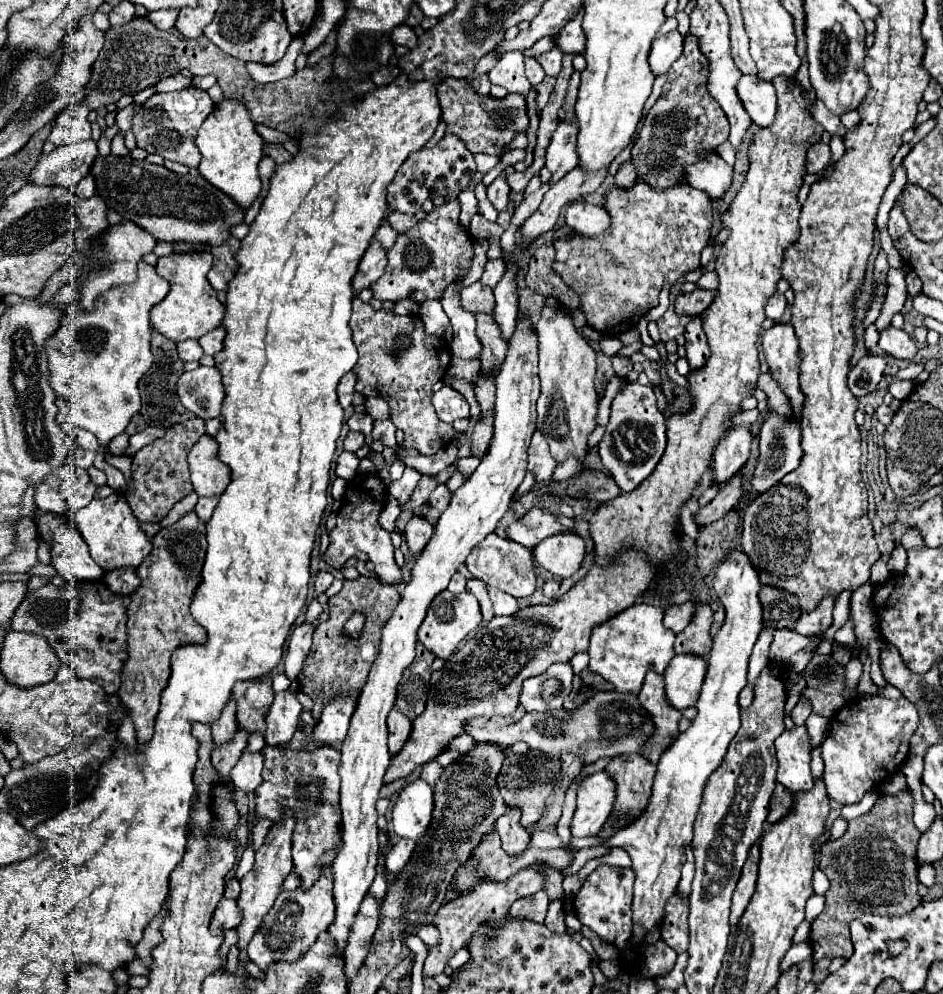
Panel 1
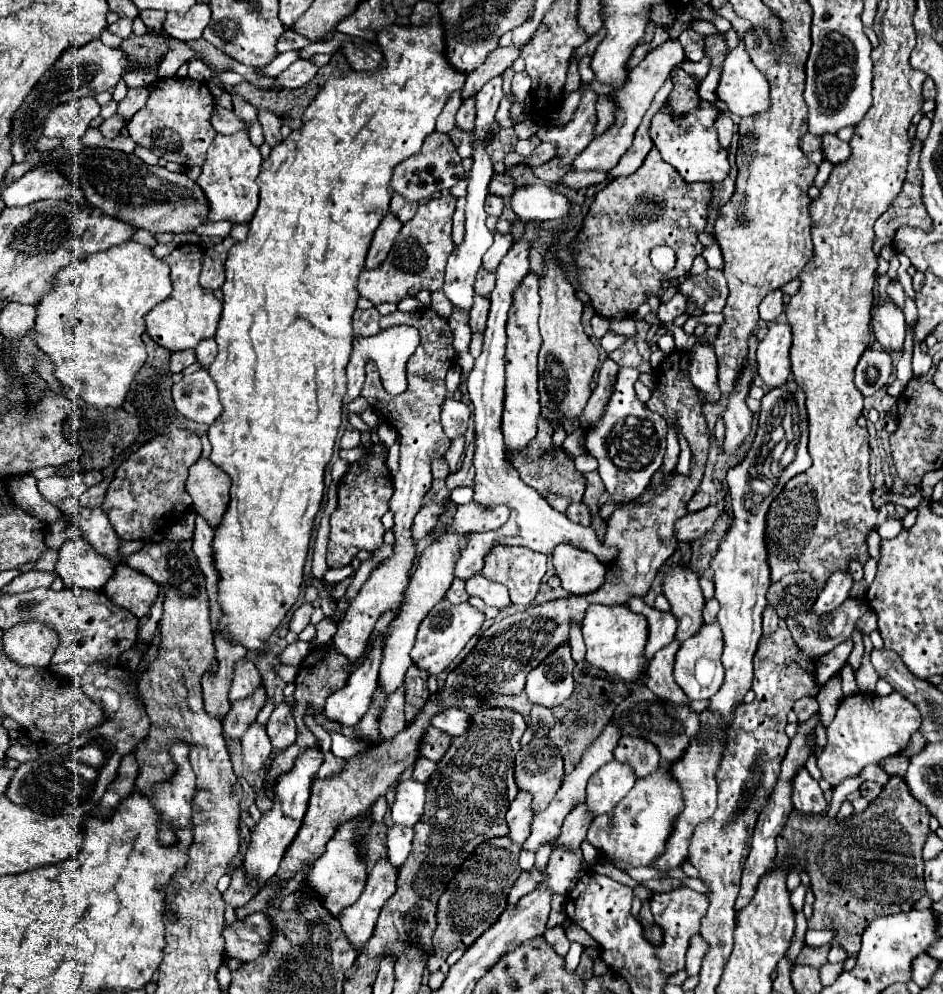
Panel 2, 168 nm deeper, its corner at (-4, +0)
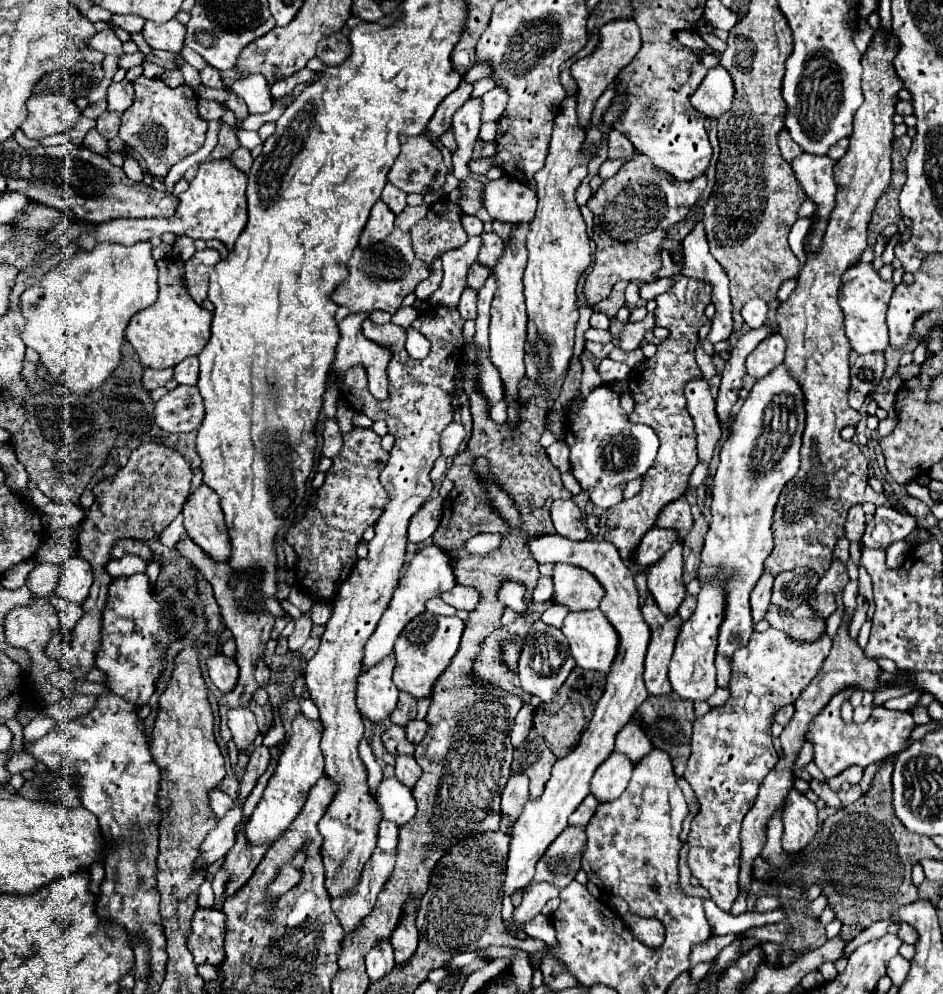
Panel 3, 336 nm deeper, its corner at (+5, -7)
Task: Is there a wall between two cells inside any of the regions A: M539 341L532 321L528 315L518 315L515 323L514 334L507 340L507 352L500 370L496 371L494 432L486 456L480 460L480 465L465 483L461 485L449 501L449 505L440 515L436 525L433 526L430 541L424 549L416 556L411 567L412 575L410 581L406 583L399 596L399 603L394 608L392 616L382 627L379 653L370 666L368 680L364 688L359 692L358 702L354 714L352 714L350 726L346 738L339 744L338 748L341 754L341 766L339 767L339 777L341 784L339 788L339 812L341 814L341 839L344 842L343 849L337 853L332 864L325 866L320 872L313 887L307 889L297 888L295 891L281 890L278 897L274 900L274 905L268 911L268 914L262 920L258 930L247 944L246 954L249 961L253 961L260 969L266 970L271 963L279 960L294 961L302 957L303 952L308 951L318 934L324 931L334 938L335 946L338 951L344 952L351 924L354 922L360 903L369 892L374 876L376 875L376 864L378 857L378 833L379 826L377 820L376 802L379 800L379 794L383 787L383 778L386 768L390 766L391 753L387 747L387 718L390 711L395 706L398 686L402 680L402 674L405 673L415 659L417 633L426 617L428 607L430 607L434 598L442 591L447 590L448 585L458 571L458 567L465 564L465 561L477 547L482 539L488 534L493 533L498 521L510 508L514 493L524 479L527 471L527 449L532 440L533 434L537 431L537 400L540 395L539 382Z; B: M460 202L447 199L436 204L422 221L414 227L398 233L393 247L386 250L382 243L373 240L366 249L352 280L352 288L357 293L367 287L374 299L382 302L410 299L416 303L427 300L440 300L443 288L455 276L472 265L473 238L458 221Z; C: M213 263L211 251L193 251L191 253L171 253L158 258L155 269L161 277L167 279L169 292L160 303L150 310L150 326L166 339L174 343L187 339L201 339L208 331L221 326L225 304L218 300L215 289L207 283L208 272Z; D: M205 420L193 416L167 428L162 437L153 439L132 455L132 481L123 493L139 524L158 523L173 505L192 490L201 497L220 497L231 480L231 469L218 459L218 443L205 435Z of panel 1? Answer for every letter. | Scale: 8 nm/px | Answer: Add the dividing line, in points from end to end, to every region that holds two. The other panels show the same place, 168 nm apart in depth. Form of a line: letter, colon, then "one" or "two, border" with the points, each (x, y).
A: two, border (331, 865), (335, 915), (327, 930)
B: two, border (387, 250), (385, 268), (382, 274), (369, 287)
C: one
D: two, border (204, 435), (191, 447), (186, 456), (190, 486), (193, 489)

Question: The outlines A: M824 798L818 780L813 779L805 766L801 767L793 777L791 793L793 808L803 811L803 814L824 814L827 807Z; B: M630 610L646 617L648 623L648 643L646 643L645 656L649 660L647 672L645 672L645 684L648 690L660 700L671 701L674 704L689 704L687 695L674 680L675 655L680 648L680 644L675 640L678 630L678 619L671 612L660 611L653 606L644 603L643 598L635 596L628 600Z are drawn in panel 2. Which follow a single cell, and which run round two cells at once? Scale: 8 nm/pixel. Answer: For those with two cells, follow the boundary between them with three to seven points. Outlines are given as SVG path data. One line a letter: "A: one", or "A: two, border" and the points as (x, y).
A: one
B: two, border (674, 640), (662, 647), (651, 660)

